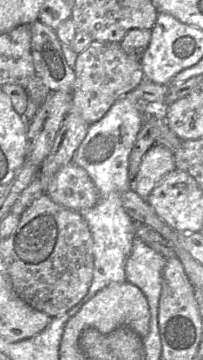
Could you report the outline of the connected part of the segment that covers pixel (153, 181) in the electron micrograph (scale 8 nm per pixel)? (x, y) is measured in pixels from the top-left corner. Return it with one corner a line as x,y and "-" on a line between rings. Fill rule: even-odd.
154,144
142,158
132,190
146,200
163,177
175,168
174,152
161,144

